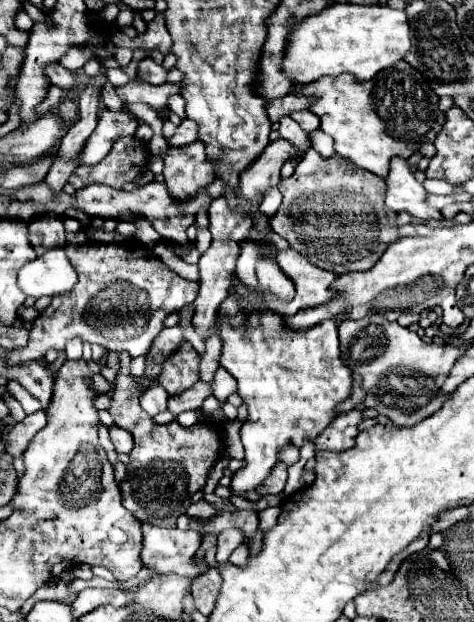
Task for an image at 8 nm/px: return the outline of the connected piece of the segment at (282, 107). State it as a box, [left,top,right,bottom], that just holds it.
[267,94,309,122]

